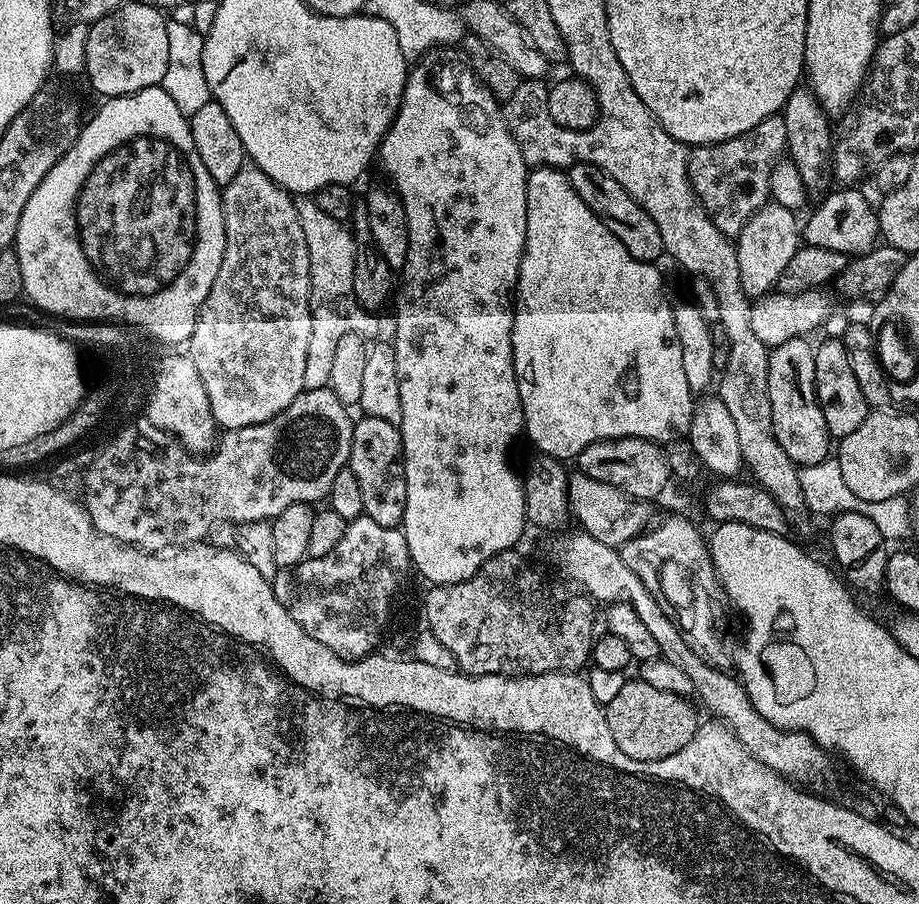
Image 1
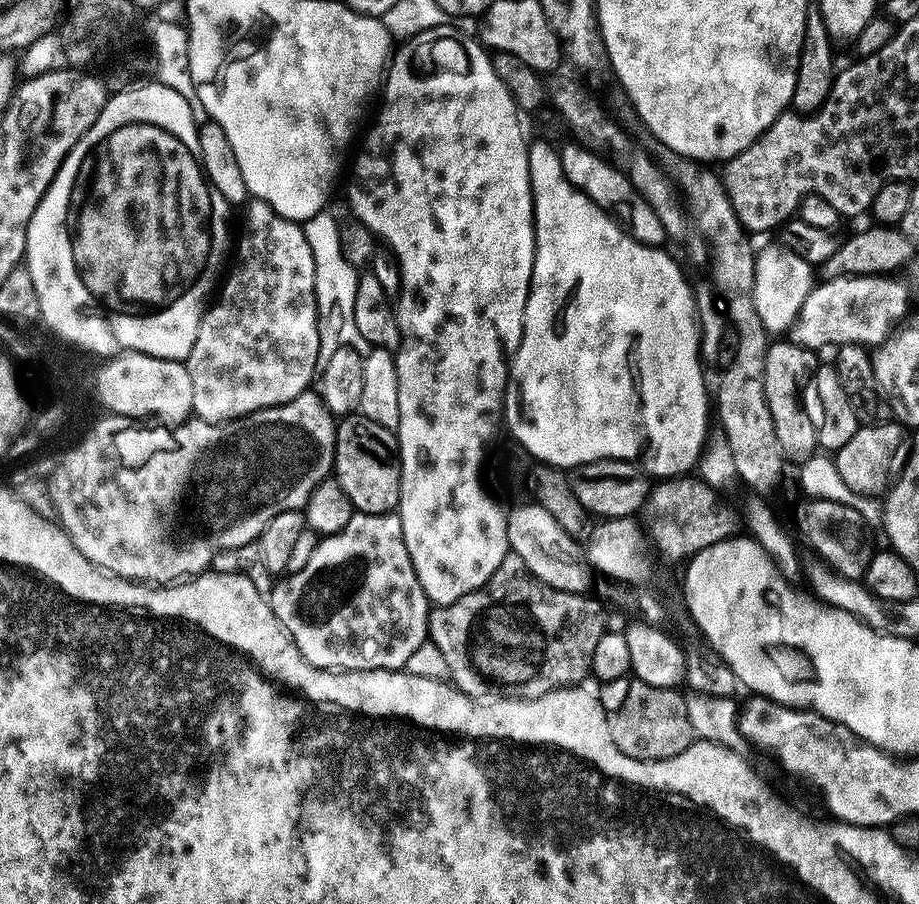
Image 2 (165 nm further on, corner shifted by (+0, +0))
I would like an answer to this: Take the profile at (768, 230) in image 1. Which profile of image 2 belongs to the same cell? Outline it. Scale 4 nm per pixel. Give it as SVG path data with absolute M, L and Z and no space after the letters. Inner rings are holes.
M773 242L769 248L759 249L756 252L752 297L758 310L758 318L762 318L762 326L770 334L787 333L799 320L800 311L814 287L812 272L814 272L813 265L777 243Z

